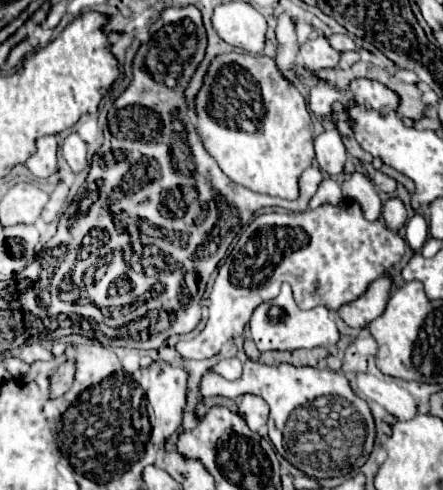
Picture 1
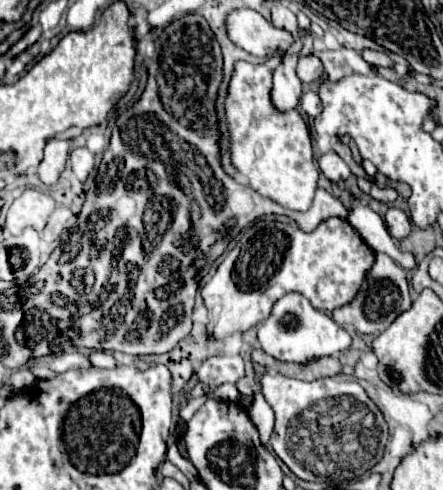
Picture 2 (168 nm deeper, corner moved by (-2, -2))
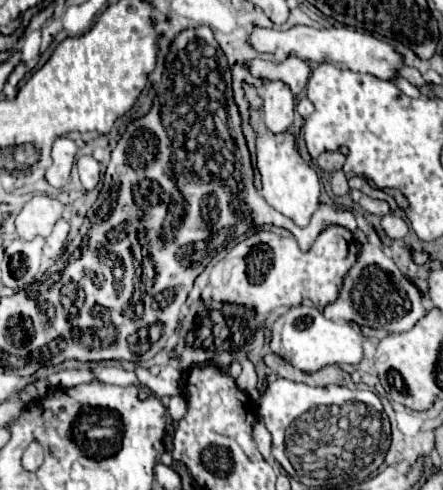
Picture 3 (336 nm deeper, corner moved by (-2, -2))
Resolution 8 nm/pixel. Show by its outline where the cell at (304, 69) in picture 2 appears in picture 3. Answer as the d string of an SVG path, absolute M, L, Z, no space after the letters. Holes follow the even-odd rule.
M287 57L281 63L273 63L273 61L265 61L265 59L251 59L243 67L253 77L263 79L265 83L269 83L269 81L285 83L293 91L293 95L299 95L305 89L309 73L311 73L307 63L303 59L295 59L295 57Z

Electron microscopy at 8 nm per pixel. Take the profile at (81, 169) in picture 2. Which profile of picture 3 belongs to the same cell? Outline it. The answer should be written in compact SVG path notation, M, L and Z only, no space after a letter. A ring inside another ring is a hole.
M91 155L79 157L77 159L77 169L79 169L79 177L81 177L83 187L87 191L93 191L101 181L101 165L99 165L99 161L93 159Z

